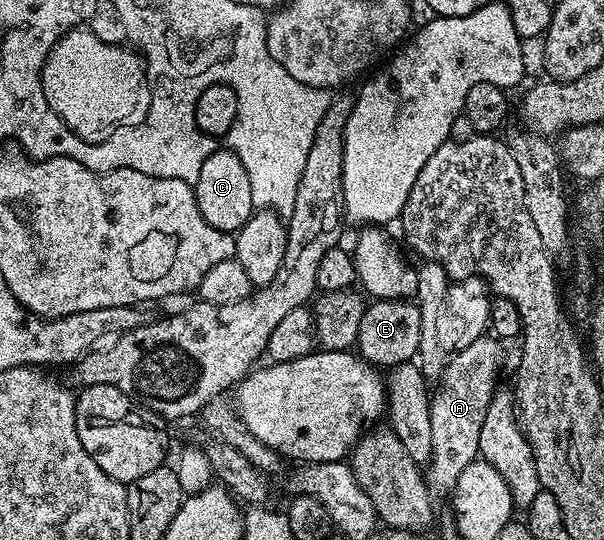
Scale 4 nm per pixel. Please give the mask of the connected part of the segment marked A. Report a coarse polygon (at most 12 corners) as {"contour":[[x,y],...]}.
{"contour":[[492,335],[452,353],[429,401],[430,493],[479,456],[498,391]]}

